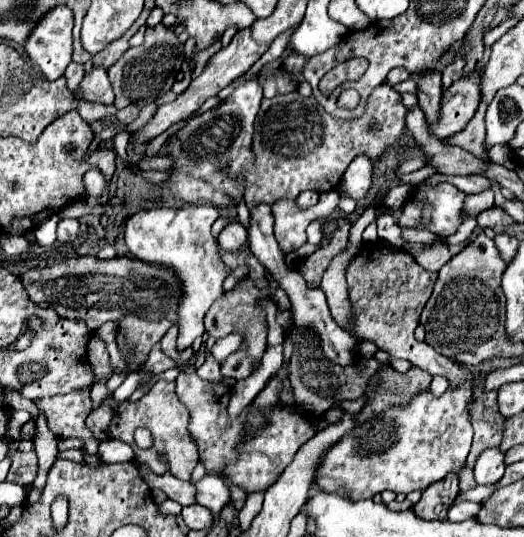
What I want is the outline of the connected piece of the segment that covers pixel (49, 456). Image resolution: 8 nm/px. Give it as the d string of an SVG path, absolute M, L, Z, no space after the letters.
M39 411L39 419L37 419L37 435L33 439L35 443L35 451L37 451L37 457L39 457L39 475L37 479L33 481L33 489L43 489L45 487L45 481L47 481L47 473L51 469L51 465L55 463L57 459L57 437L47 429L47 419L45 415Z

